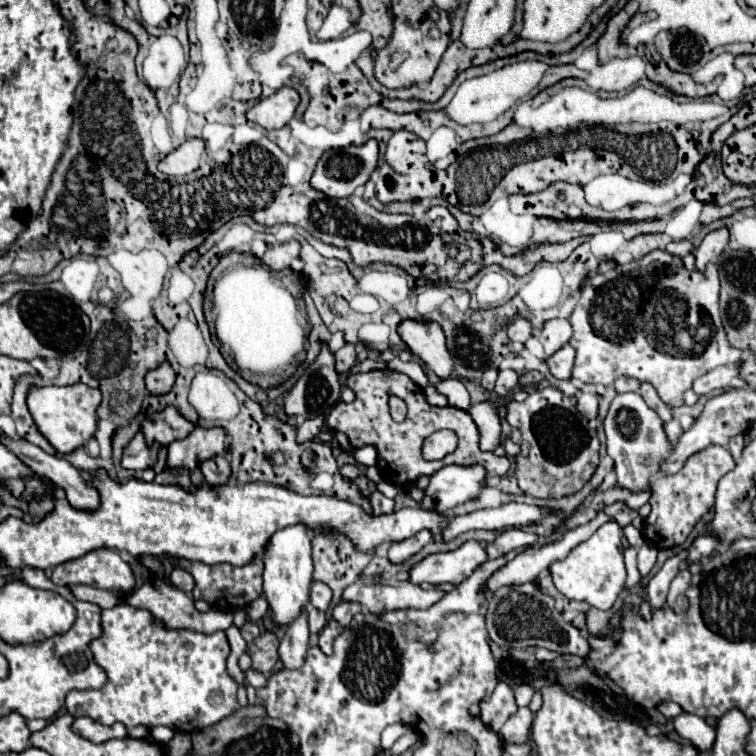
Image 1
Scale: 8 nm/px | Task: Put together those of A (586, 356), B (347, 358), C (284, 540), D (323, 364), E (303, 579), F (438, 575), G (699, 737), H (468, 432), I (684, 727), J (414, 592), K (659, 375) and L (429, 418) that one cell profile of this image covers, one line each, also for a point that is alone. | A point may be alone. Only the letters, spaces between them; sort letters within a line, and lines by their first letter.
A K
B
C E
D
F
G I
H L
J

